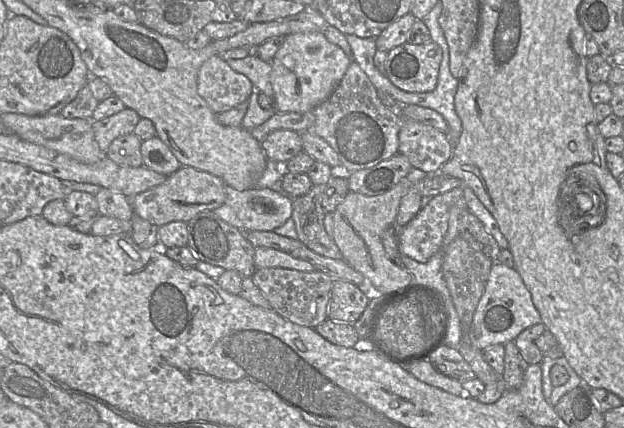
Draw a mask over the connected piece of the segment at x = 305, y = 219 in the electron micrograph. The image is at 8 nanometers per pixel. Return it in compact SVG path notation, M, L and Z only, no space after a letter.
M316 185L306 194L292 199L292 219L298 234L298 240L327 258L340 260L343 256L325 231L323 219L325 211L321 205L325 185Z

